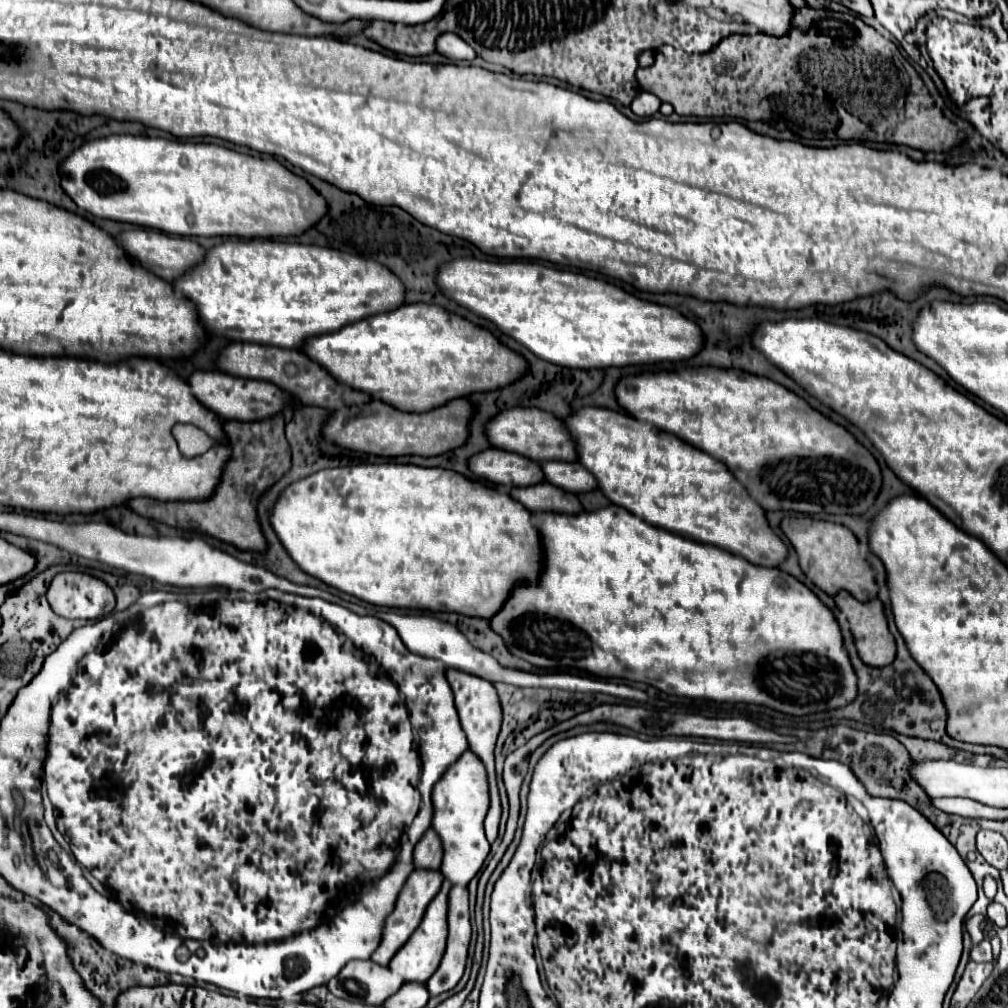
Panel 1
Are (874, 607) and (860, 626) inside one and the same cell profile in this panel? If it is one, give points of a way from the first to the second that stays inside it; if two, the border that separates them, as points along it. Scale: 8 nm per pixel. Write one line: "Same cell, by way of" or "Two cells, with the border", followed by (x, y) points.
Same cell, by way of (865, 616)

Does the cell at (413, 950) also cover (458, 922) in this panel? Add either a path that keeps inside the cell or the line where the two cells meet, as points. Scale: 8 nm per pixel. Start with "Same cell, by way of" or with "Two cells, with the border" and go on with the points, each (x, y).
Two cells, with the border (425, 984), (439, 967), (445, 953), (448, 936), (448, 895), (452, 887)

